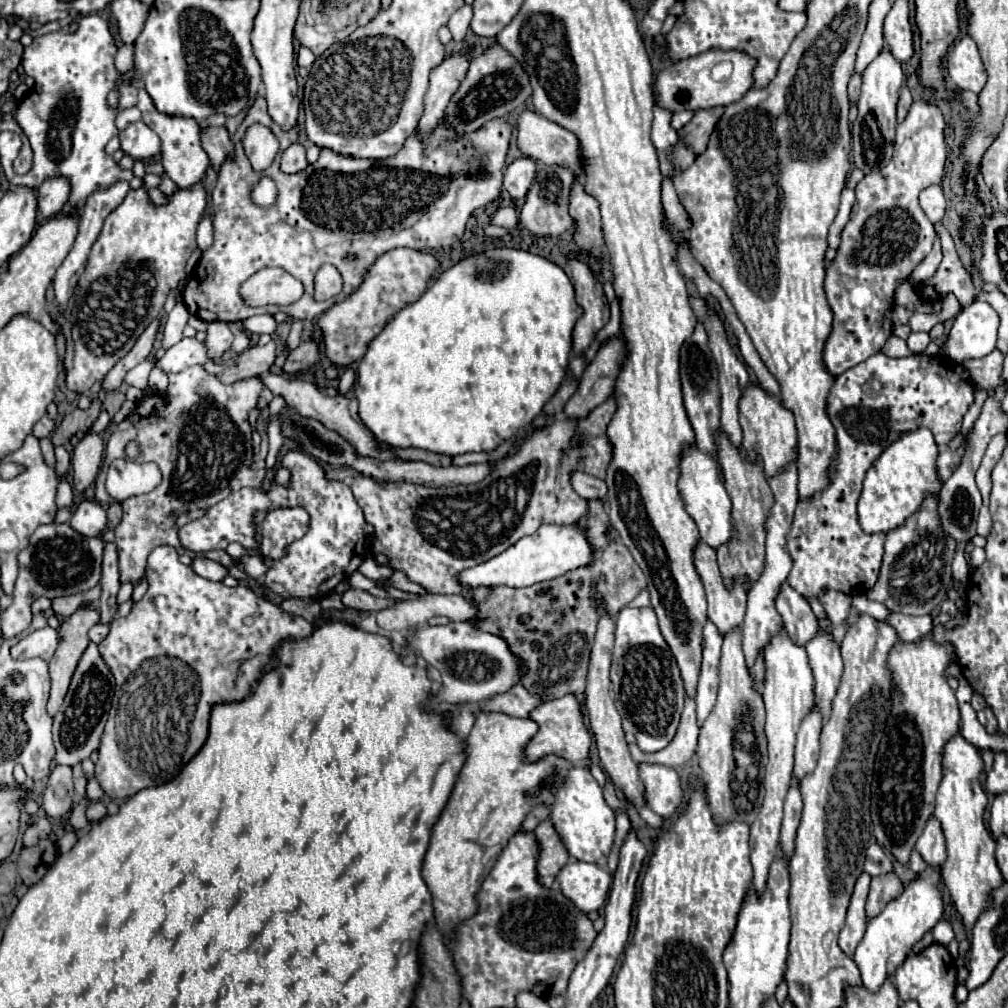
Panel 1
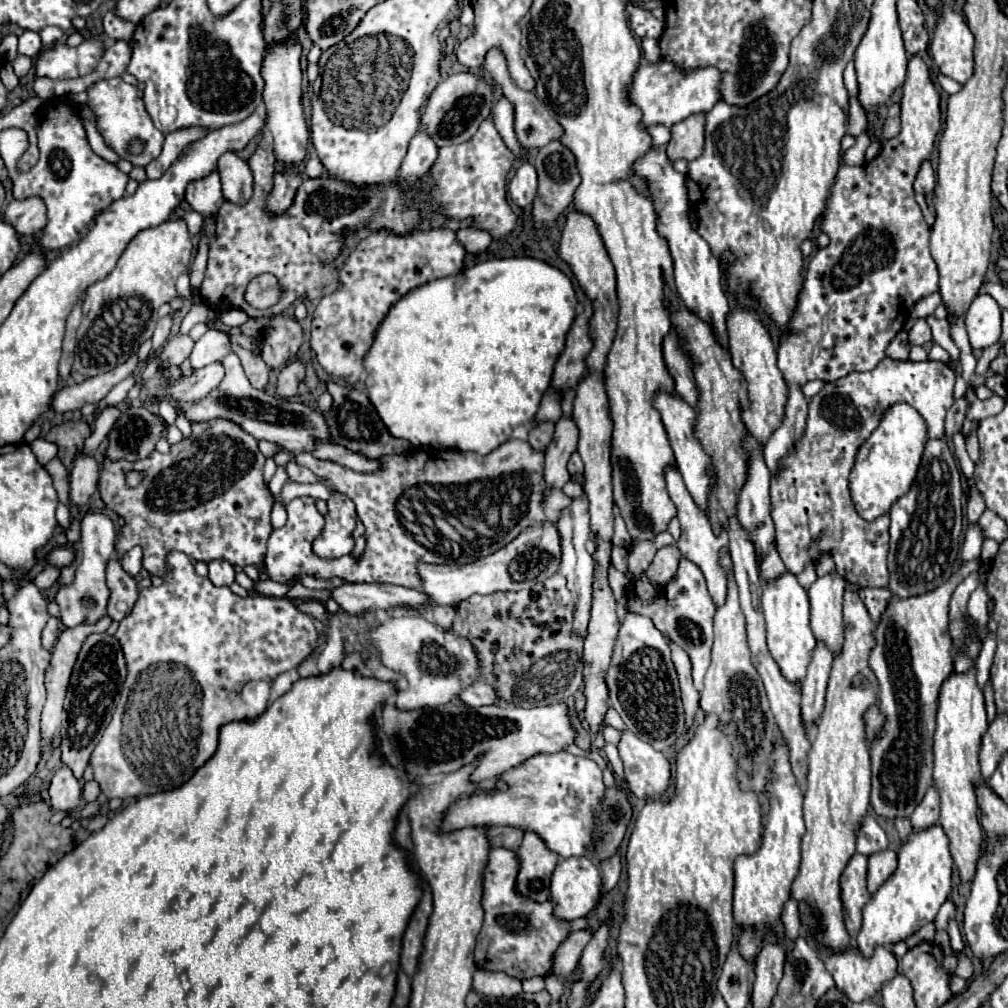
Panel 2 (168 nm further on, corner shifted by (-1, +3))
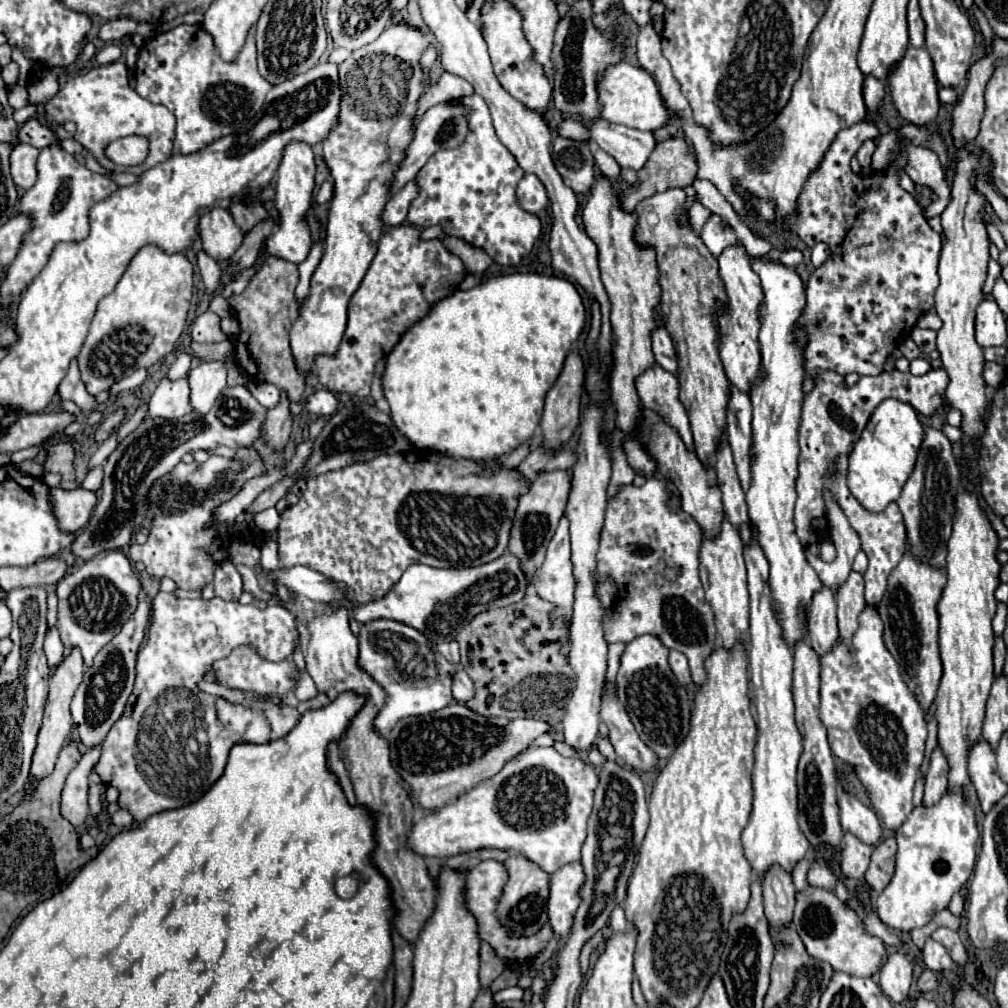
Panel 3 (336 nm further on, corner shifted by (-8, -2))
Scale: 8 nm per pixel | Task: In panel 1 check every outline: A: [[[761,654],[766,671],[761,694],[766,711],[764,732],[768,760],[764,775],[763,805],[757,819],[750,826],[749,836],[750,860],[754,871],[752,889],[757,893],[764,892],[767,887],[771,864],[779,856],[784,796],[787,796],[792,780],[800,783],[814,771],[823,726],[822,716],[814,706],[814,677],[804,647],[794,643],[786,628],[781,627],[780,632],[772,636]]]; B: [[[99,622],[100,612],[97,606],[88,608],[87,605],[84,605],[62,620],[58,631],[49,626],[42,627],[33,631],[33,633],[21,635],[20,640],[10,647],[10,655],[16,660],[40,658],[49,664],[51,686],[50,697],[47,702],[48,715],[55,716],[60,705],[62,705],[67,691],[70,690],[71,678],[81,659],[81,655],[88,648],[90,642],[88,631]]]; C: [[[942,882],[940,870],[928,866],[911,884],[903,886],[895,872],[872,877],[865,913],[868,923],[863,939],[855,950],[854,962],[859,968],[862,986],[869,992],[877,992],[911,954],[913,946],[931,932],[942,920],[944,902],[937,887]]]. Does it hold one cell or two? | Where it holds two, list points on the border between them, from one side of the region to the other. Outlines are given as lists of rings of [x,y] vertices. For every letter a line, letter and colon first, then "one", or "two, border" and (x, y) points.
A: two, border (814, 706), (798, 726), (793, 749), (792, 779)
B: two, border (58, 631), (58, 642), (54, 654), (48, 663)
C: two, border (904, 886), (898, 895), (868, 920)

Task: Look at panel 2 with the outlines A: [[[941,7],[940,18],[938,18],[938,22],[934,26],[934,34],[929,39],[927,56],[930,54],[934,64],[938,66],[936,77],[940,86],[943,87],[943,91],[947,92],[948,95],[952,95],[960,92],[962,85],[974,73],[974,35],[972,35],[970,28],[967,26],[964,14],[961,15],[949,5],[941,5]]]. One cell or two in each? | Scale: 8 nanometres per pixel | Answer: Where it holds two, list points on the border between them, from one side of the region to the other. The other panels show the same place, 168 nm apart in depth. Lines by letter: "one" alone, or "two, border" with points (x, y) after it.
A: two, border (938, 73), (947, 75), (963, 84)

